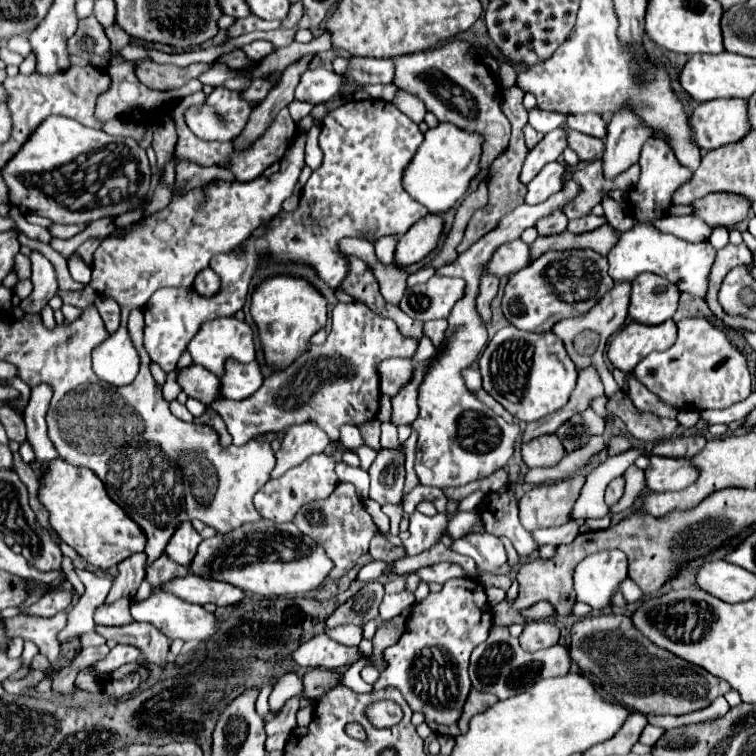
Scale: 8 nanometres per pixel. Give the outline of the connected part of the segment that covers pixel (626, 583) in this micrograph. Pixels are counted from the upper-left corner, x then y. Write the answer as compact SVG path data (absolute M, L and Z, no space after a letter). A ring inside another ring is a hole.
M626 578L626 580L620 582L620 592L622 592L622 596L626 598L626 602L638 602L638 600L642 598L640 588L638 588L630 578Z

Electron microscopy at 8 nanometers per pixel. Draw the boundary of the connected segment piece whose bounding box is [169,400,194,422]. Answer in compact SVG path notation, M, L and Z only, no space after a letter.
M177 400L170 403L171 412L185 422L193 422L194 416L188 411L184 404L180 404Z

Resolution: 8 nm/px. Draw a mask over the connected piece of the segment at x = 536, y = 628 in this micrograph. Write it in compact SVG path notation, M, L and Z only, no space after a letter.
M528 622L520 636L520 646L526 652L538 652L542 648L550 648L558 642L560 632L556 624L550 622Z

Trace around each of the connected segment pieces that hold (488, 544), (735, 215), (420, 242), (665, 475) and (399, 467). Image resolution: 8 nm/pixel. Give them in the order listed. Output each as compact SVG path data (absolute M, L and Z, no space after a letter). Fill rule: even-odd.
M482 526L476 528L472 534L454 540L452 550L464 556L470 556L480 572L496 572L500 566L508 562L506 548L500 538L490 536Z
M712 192L712 196L704 196L694 204L694 216L702 218L708 226L724 226L732 228L734 224L746 220L752 204L742 200L742 196L730 196L728 192Z
M428 214L426 218L418 220L414 228L410 228L398 242L394 252L394 264L396 266L410 266L420 262L424 256L428 256L440 238L442 232L442 218Z
M650 456L650 466L646 470L646 486L652 492L682 490L698 480L698 468L690 464L690 458L664 458Z
M380 450L368 470L370 498L378 504L400 504L404 490L404 450Z

